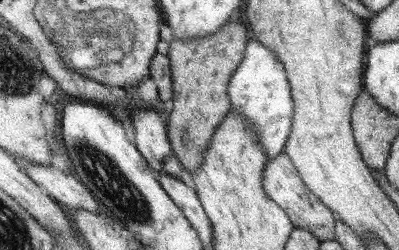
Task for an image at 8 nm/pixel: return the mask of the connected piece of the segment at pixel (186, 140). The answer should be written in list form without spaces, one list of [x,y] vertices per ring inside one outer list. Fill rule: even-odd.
[[[238,16],[222,29],[194,39],[174,39],[170,42],[168,58],[172,77],[173,110],[167,125],[167,138],[171,142],[183,170],[191,175],[203,164],[205,150],[215,129],[232,109],[227,93],[233,72],[243,61],[247,45],[247,28]]]

